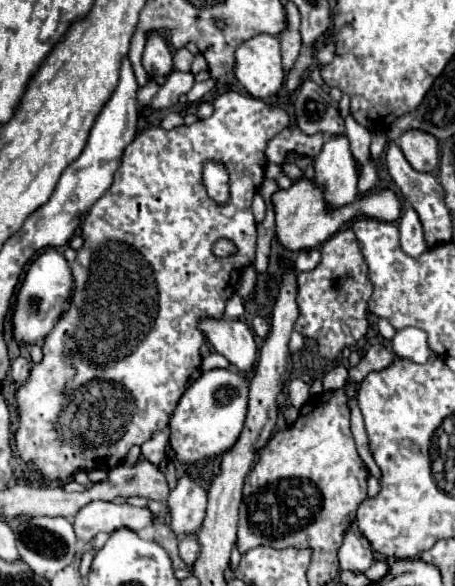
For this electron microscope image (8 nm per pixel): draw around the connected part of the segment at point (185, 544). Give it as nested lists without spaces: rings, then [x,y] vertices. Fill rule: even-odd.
[[[186,535],[180,539],[180,559],[186,565],[194,565],[194,561],[198,559],[200,547],[198,547],[198,539],[196,535]]]

